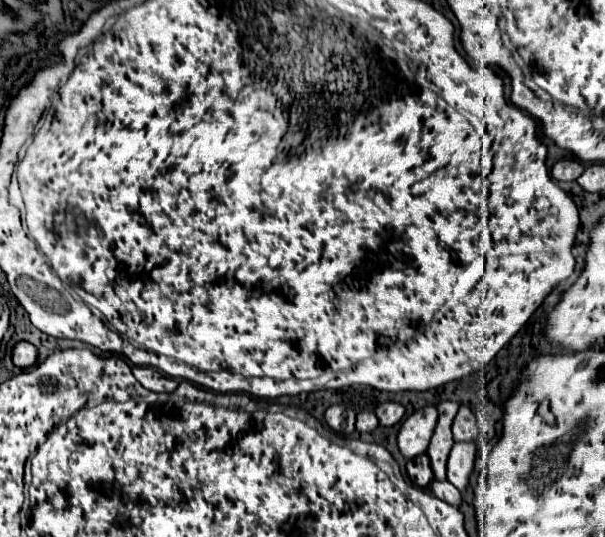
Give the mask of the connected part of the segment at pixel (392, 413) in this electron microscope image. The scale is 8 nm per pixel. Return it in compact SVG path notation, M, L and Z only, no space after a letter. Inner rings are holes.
M389 401L389 403L381 403L381 405L375 409L375 415L377 415L377 419L379 419L381 425L391 427L391 425L395 425L395 423L399 423L399 421L403 419L405 409L403 409L401 403L391 403L391 401Z

